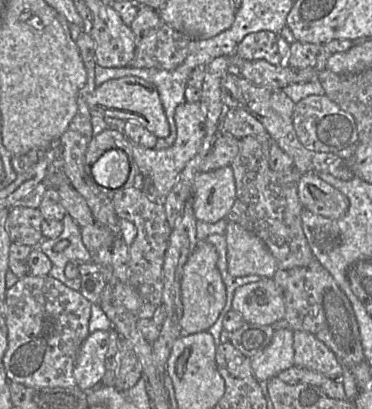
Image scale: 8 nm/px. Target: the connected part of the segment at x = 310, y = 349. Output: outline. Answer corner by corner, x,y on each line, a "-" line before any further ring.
296,330
293,337
294,365
341,380
342,365
336,355
313,334

